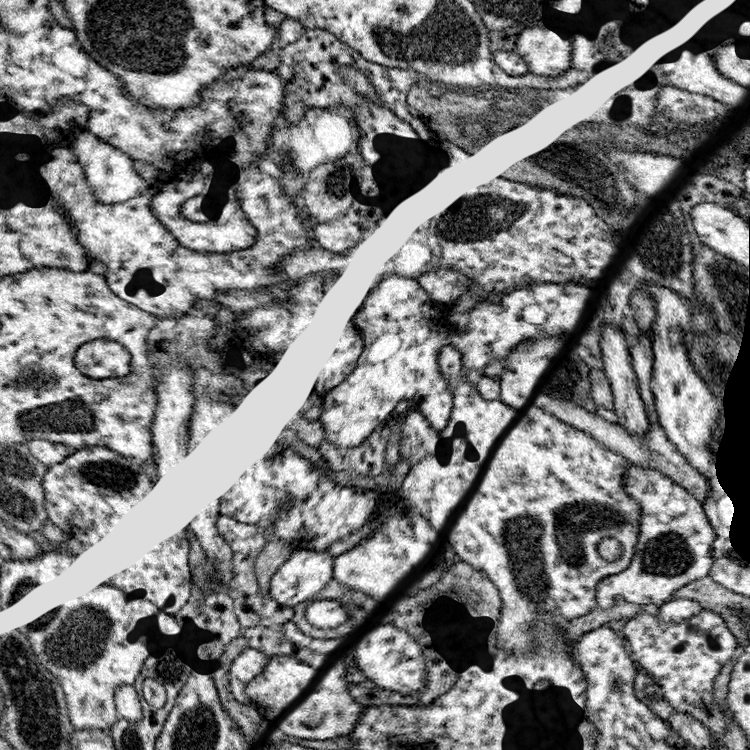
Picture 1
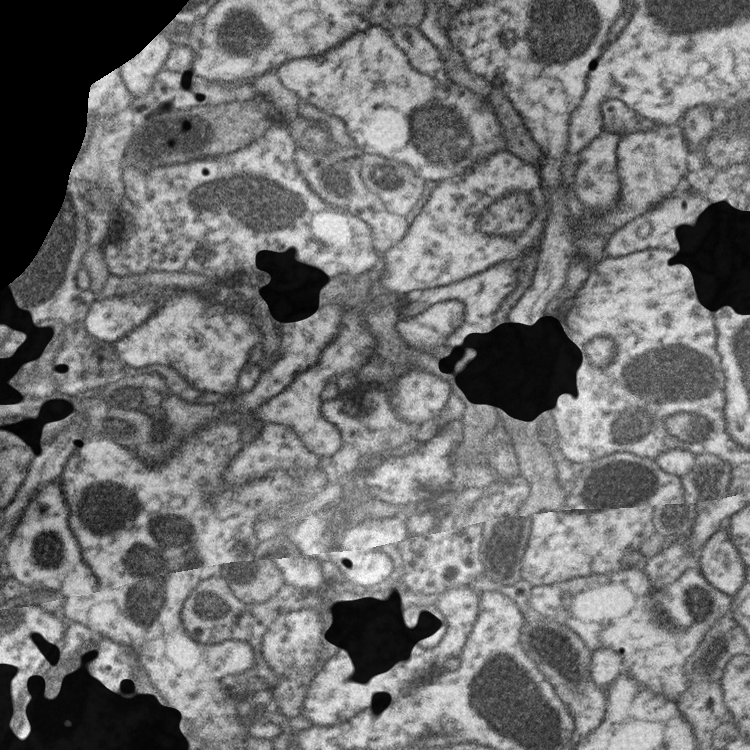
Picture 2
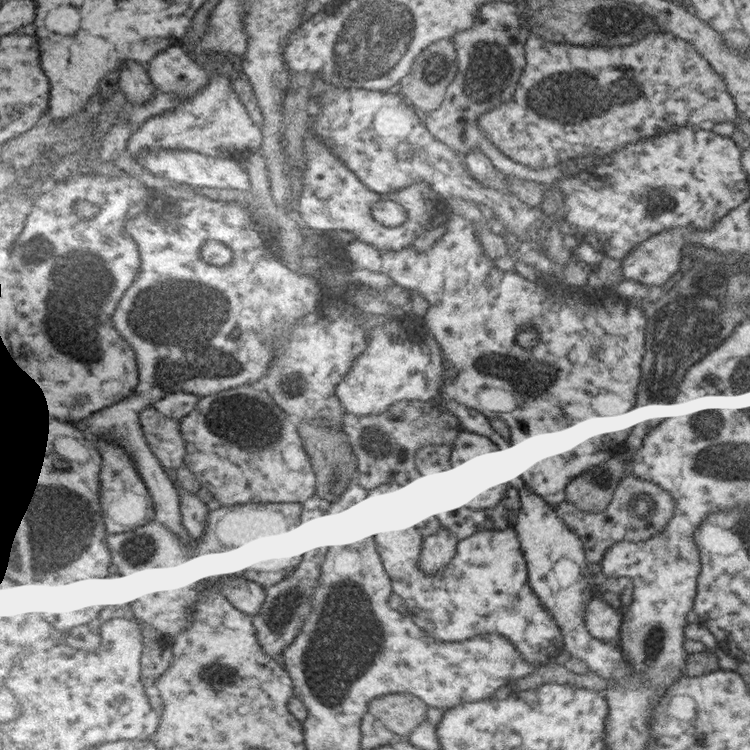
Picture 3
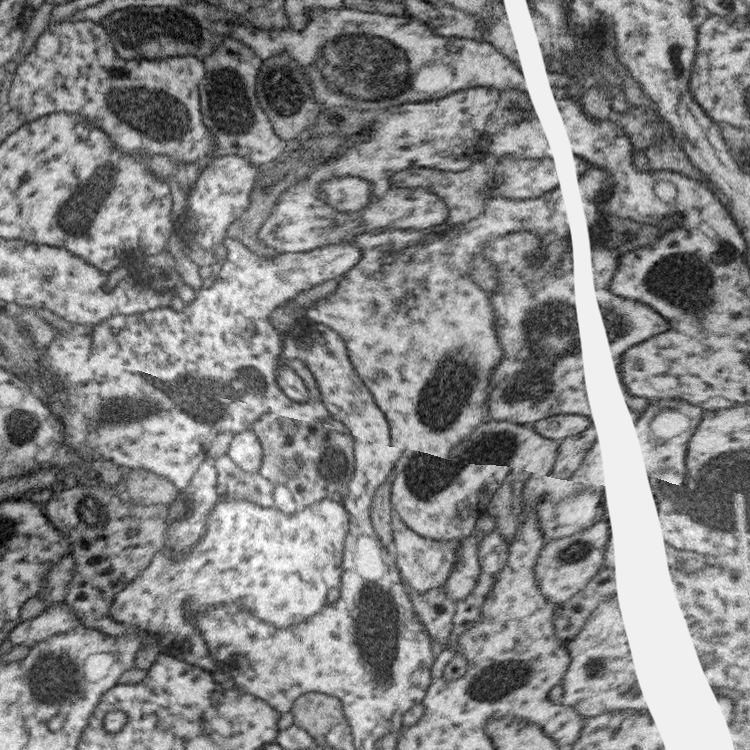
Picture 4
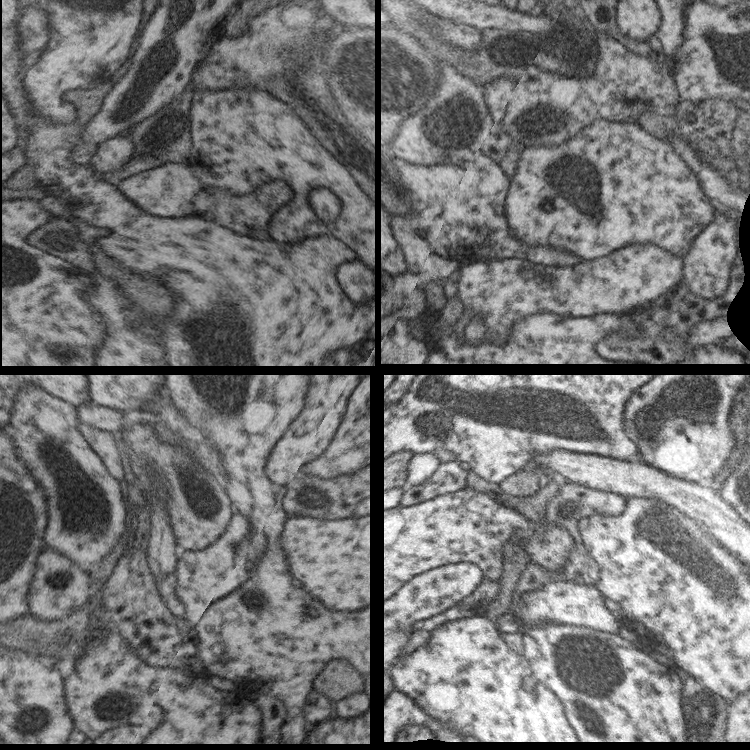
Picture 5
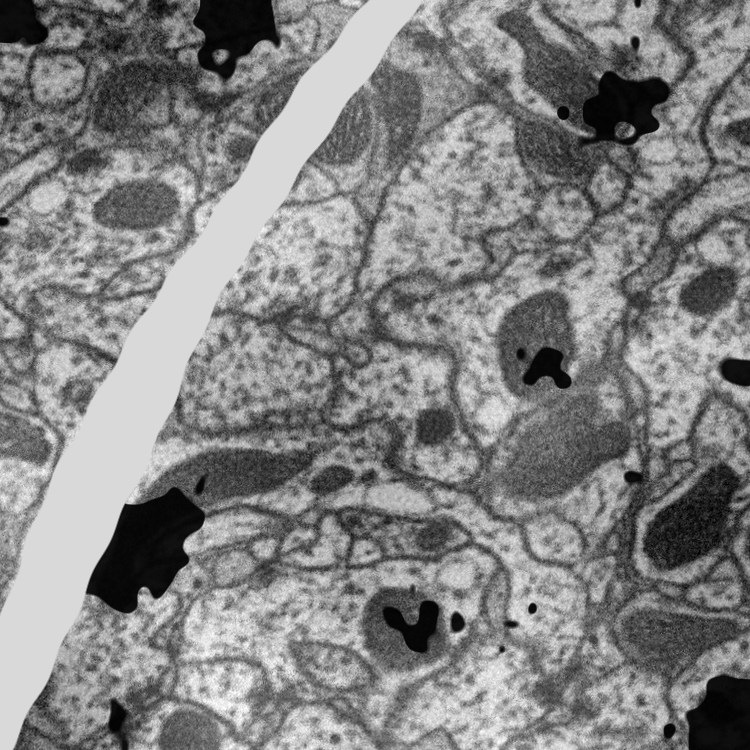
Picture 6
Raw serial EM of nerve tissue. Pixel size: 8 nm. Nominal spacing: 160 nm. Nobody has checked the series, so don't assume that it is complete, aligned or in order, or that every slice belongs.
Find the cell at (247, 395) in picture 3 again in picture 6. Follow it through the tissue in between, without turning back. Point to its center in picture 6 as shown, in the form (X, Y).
(549, 538)

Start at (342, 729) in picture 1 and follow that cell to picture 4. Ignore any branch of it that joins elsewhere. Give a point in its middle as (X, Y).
(286, 569)

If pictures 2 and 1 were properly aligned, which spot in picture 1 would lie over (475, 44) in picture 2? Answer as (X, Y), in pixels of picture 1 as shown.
(251, 44)

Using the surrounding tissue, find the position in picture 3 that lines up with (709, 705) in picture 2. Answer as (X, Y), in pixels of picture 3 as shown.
(150, 665)

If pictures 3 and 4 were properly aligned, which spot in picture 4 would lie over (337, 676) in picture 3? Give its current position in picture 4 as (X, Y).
(381, 681)

